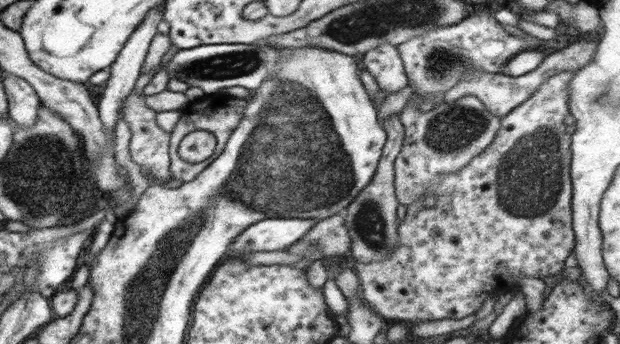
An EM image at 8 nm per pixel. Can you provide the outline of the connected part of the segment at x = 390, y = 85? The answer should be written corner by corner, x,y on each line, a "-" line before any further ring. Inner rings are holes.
379,44
361,55
359,60
361,68
374,76
386,96
409,85
399,50
392,44

